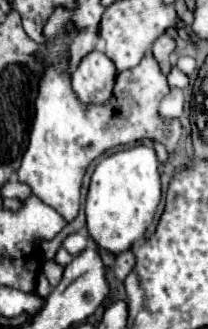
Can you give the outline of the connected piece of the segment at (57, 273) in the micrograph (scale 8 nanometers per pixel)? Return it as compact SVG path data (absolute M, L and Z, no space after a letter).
M46 261L44 267L42 267L42 273L46 275L50 287L54 287L54 279L60 279L60 277L62 277L62 271L64 271L64 267L60 267L60 265L54 263L54 261Z

